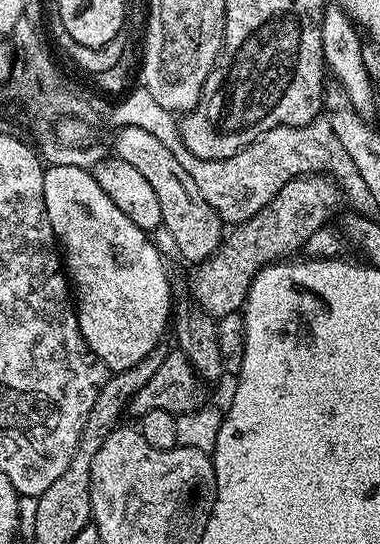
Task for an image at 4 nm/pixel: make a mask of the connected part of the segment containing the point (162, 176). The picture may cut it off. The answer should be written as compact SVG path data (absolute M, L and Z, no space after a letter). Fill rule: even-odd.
M121 127L114 134L114 154L129 165L133 165L133 169L137 169L137 173L141 173L141 177L145 177L145 181L149 181L149 185L153 185L153 193L157 193L157 201L161 205L161 213L163 214L162 226L167 227L172 241L187 254L187 259L191 262L191 265L204 263L208 257L219 250L221 242L219 214L208 205L205 197L201 197L197 185L193 185L193 177L189 177L189 173L185 173L185 169L181 169L177 157L173 157L173 153L169 153L169 149L165 149L165 145L161 145L161 141L157 141L157 137L153 137L153 133L145 133L145 129L140 127Z

